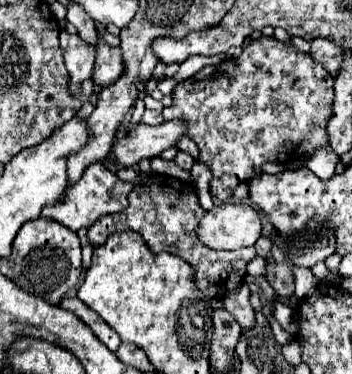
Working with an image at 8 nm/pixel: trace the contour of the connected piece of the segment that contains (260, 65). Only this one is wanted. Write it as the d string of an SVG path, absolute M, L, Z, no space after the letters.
M260 36L258 40L254 40L252 44L248 44L244 48L244 52L238 56L238 58L230 58L230 60L224 60L220 62L218 66L206 66L202 68L198 74L194 74L192 78L176 84L174 88L174 100L172 100L172 106L164 108L164 120L180 120L186 124L186 134L190 140L196 142L198 150L200 150L200 156L198 156L198 162L206 164L212 172L212 180L210 180L210 194L222 202L232 202L232 190L246 182L248 178L260 174L260 166L264 162L294 162L294 160L304 160L308 158L316 148L322 148L328 144L328 134L326 134L326 124L328 124L328 118L330 118L330 108L332 108L332 98L334 98L334 90L332 90L332 82L334 78L322 68L318 66L310 56L298 52L294 46L286 46L284 42L276 40L276 38L266 38L266 36Z

